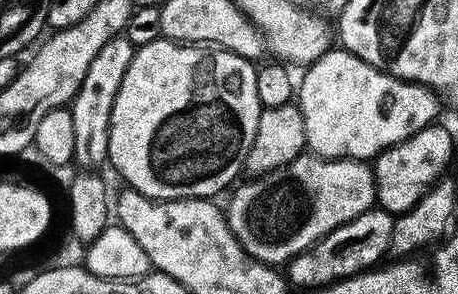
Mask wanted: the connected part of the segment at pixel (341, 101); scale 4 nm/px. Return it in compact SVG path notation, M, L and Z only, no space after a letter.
M332 48L322 54L316 62L310 63L307 70L303 74L303 80L297 86L297 105L301 116L303 118L303 136L306 149L312 150L312 155L318 156L324 160L334 160L337 158L354 158L356 160L374 160L378 158L380 152L386 150L388 147L393 146L399 142L403 142L409 135L421 131L427 125L434 123L439 114L439 102L436 91L420 86L417 82L407 82L404 78L394 78L389 72L382 72L375 67L369 65L367 61L361 60L357 56L353 56L348 50L342 48Z

